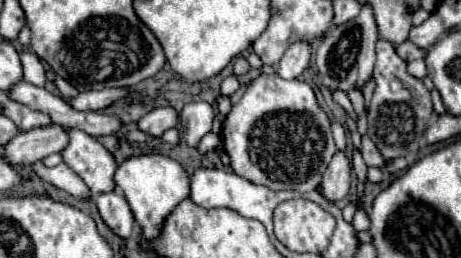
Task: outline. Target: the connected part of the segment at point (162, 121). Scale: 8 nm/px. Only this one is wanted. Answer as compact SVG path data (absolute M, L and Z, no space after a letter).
M158 107L152 109L148 115L144 115L138 121L138 127L154 137L160 137L164 131L172 129L178 125L178 113L172 107Z

